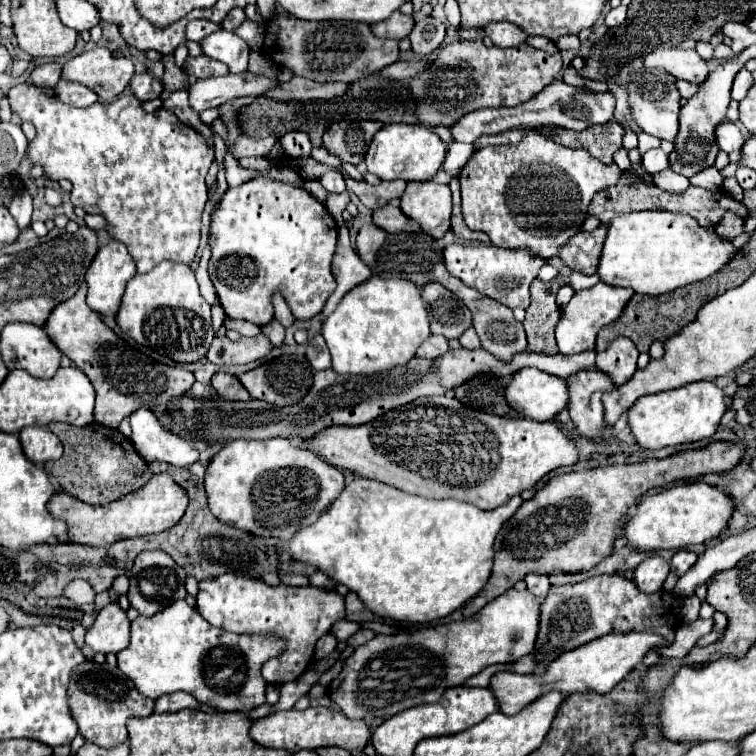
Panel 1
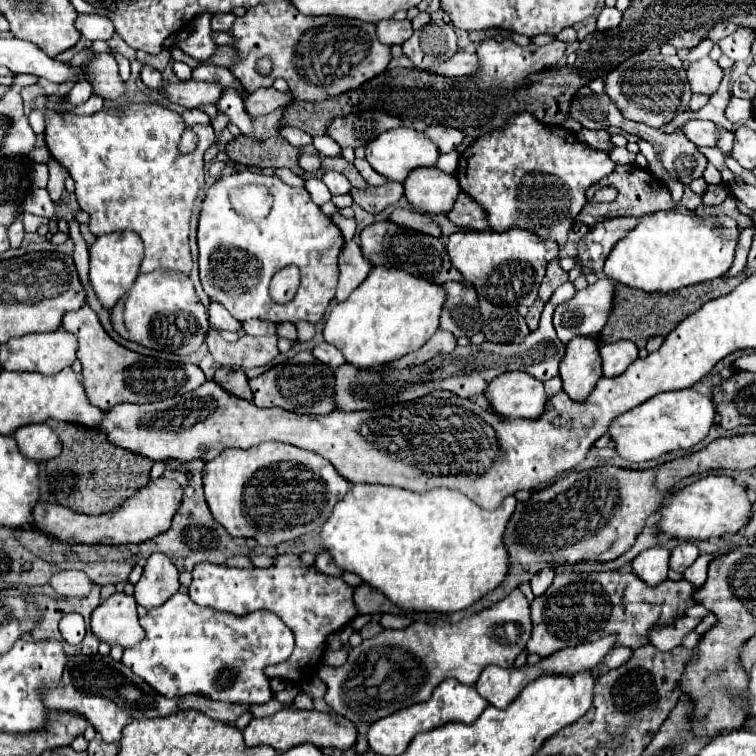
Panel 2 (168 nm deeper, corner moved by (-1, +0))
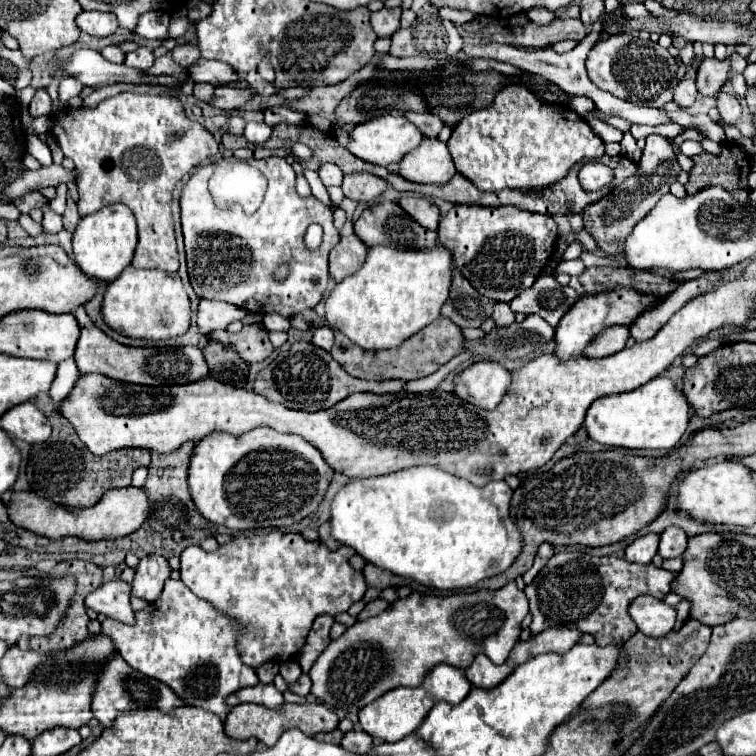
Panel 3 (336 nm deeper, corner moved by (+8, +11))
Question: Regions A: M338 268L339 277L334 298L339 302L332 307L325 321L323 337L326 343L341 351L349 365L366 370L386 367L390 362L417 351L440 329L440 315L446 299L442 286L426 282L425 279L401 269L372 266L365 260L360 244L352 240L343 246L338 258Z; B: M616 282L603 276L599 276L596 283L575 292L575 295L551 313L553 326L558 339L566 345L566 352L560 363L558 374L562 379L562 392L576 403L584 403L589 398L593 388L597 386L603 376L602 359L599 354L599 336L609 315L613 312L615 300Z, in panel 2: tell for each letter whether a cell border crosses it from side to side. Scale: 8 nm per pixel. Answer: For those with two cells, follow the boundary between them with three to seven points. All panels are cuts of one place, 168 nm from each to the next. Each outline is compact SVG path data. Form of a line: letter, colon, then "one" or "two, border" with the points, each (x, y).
A: two, border (372, 266), (368, 274), (346, 299), (338, 303)
B: two, border (598, 339), (595, 337), (576, 337), (566, 346)

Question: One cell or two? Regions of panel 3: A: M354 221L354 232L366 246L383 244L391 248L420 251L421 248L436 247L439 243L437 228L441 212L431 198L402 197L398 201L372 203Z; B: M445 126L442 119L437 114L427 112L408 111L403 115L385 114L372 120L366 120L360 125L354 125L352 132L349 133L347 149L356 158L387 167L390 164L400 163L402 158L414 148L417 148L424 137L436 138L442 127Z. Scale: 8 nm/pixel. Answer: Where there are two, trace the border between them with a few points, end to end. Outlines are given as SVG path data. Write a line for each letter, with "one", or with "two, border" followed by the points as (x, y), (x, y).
A: two, border (396, 202), (424, 227), (436, 231)
B: two, border (402, 115), (414, 125), (425, 136)

